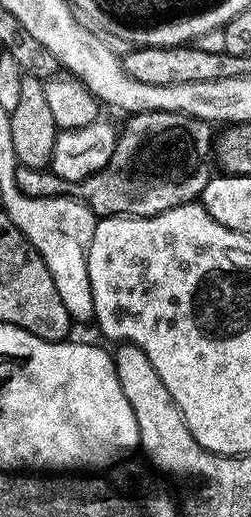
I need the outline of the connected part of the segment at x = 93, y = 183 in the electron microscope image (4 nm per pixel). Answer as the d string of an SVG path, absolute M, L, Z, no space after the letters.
M145 111L133 113L126 118L127 121L118 130L115 139L115 150L109 155L109 163L101 167L84 181L66 181L52 173L50 168L17 167L17 187L25 195L33 199L46 197L74 197L88 205L100 217L152 217L161 215L178 205L190 205L198 202L205 191L205 183L213 175L213 132L208 122L190 117L184 113L173 111Z

